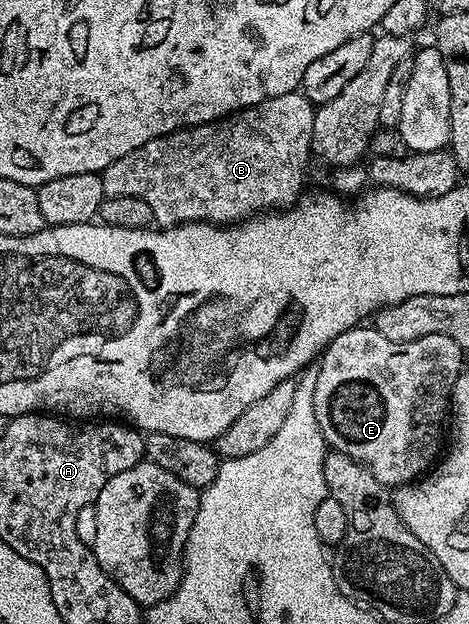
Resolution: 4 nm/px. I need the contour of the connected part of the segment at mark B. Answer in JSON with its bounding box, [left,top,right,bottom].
[101,91,316,227]

